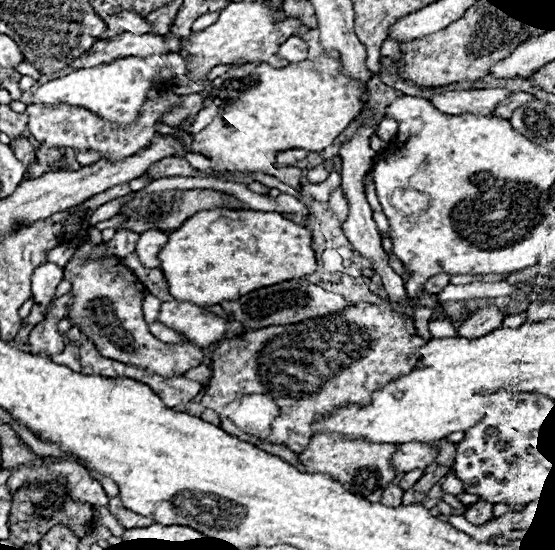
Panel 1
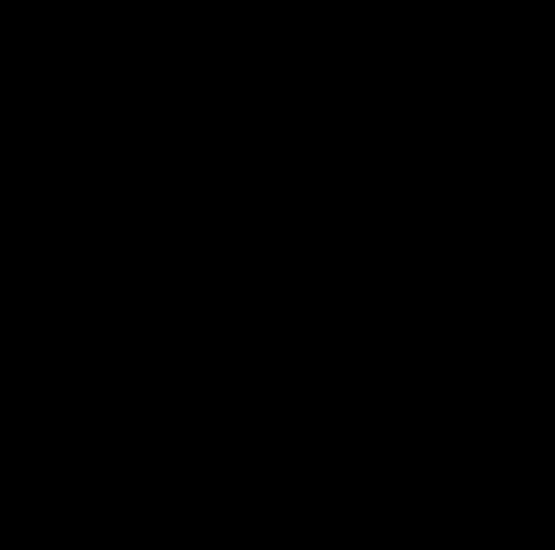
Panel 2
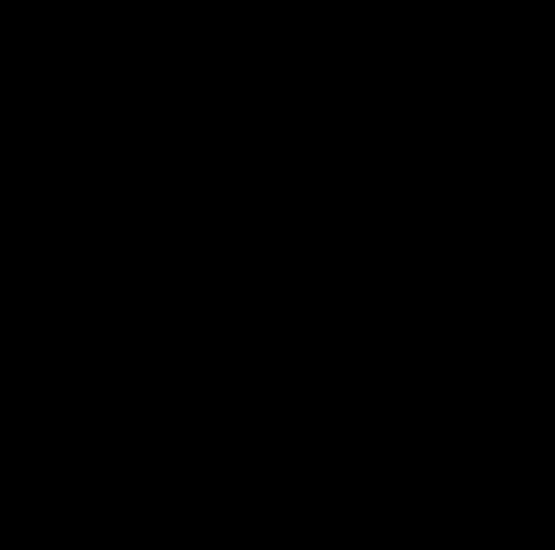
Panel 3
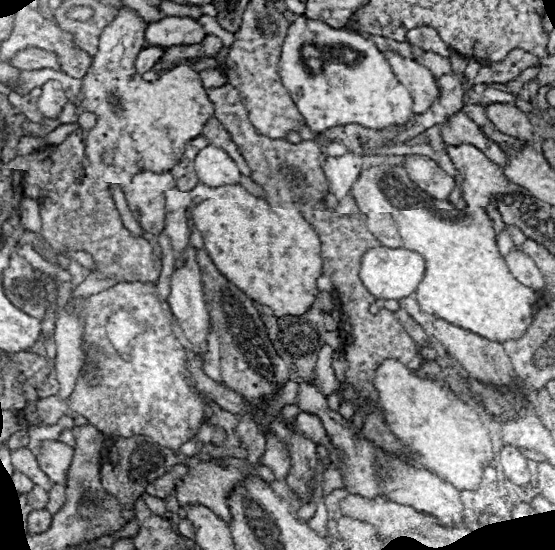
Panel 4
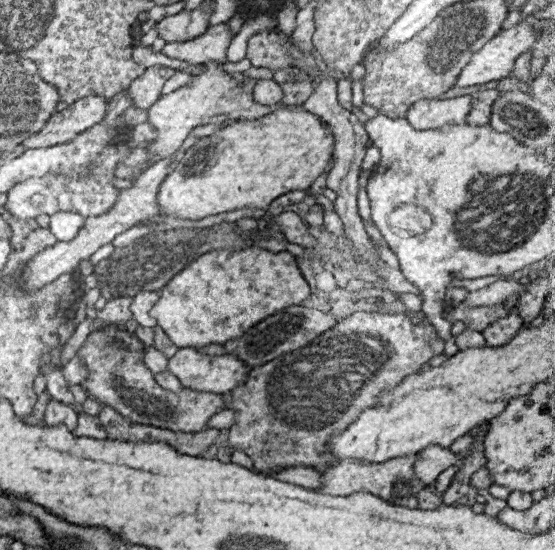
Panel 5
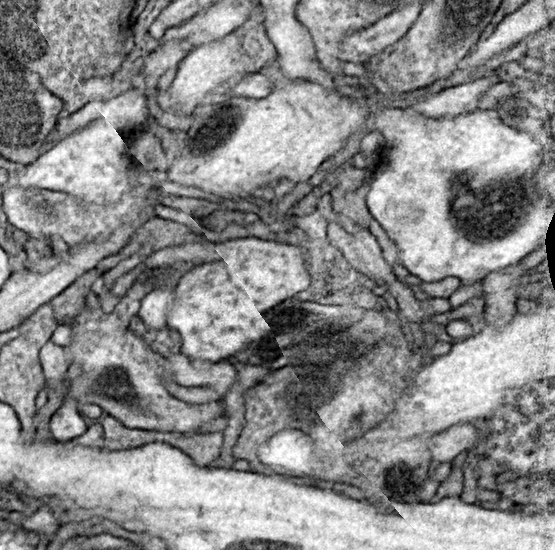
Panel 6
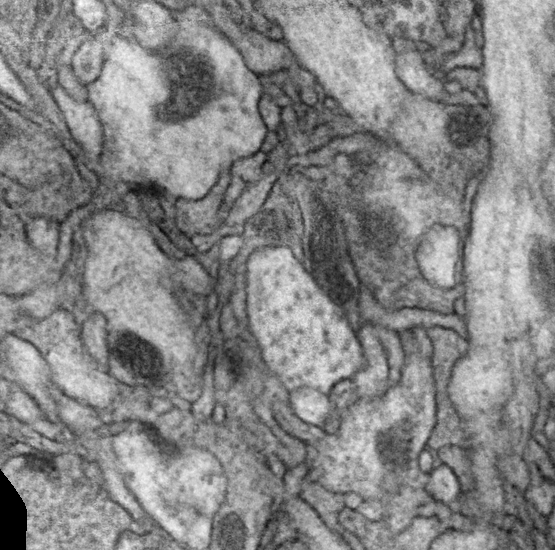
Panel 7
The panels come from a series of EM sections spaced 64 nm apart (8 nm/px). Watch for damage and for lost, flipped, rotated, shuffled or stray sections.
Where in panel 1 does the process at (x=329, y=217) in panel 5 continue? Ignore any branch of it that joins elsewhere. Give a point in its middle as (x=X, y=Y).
(x=337, y=202)

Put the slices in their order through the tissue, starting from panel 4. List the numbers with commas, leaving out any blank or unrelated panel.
4, 7, 6, 1, 5

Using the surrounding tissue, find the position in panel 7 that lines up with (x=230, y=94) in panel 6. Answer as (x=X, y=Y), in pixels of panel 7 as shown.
(x=107, y=350)

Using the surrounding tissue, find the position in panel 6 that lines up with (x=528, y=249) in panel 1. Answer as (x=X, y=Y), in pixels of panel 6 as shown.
(x=530, y=235)

